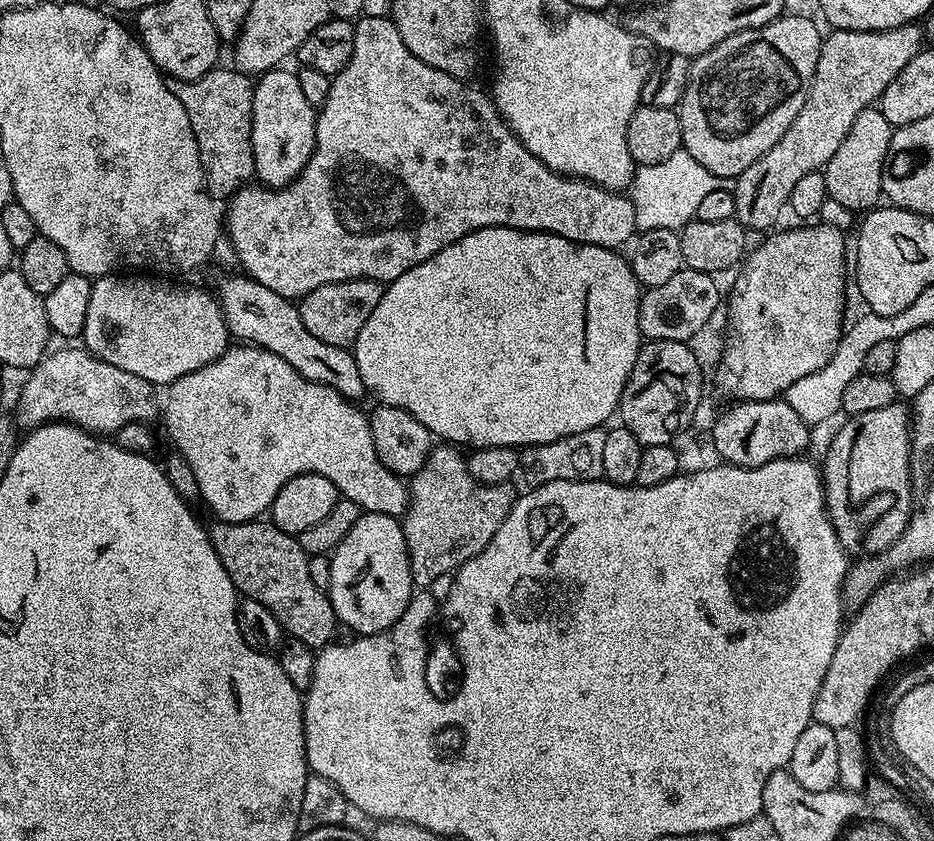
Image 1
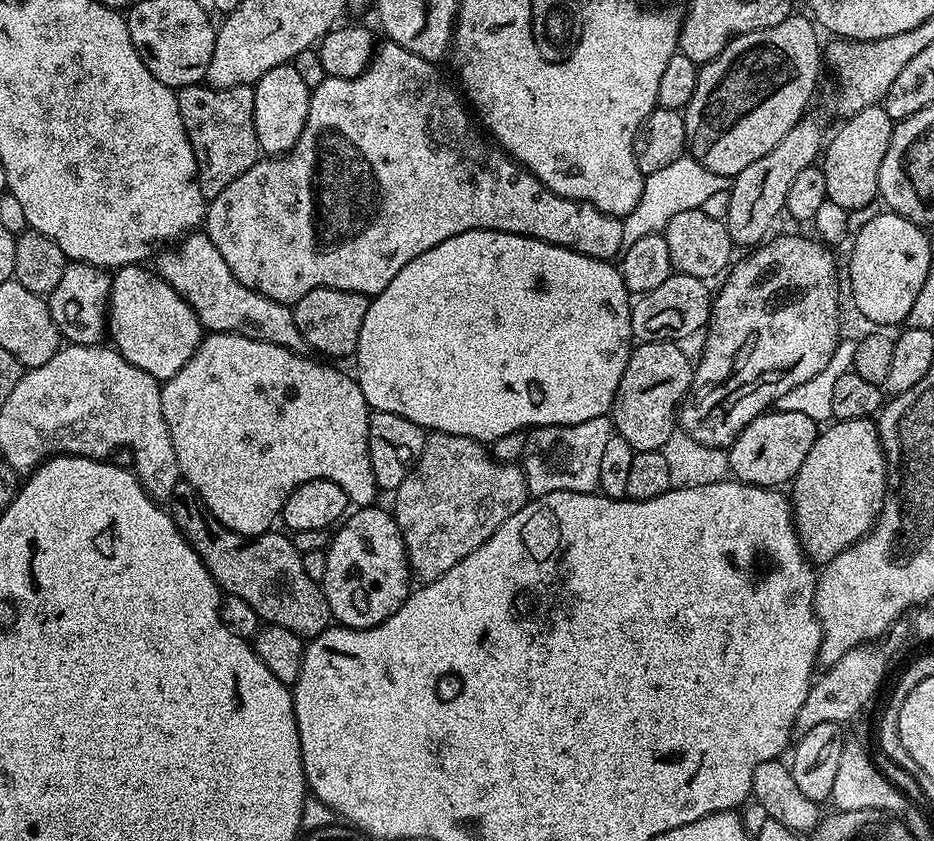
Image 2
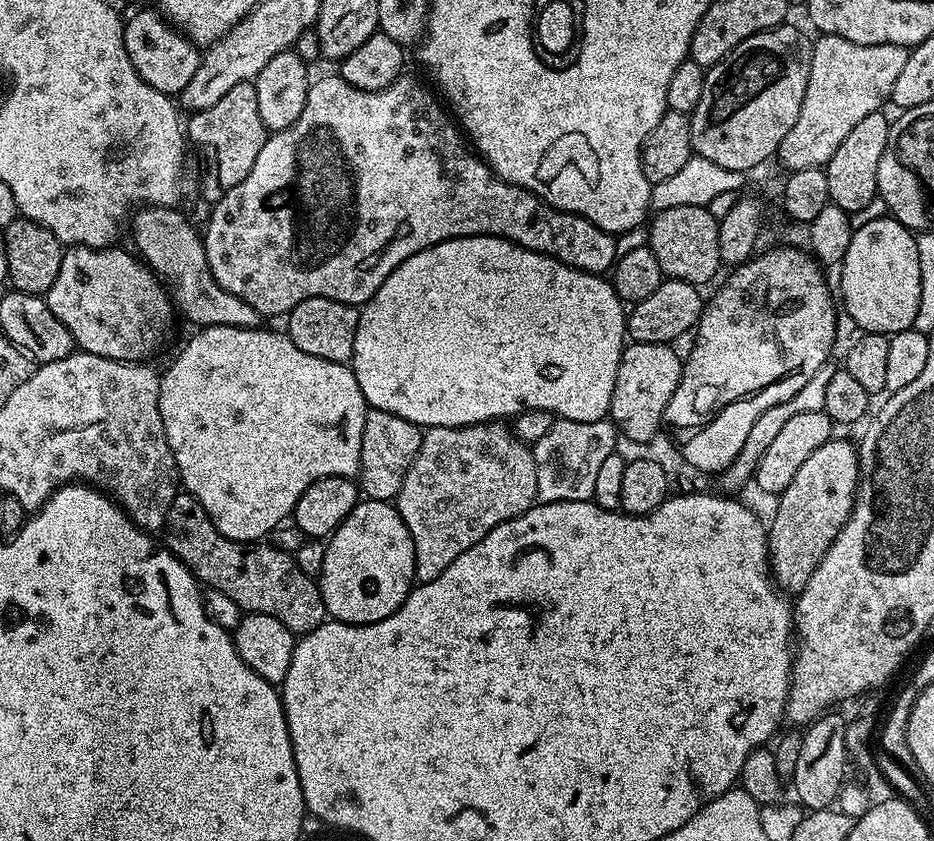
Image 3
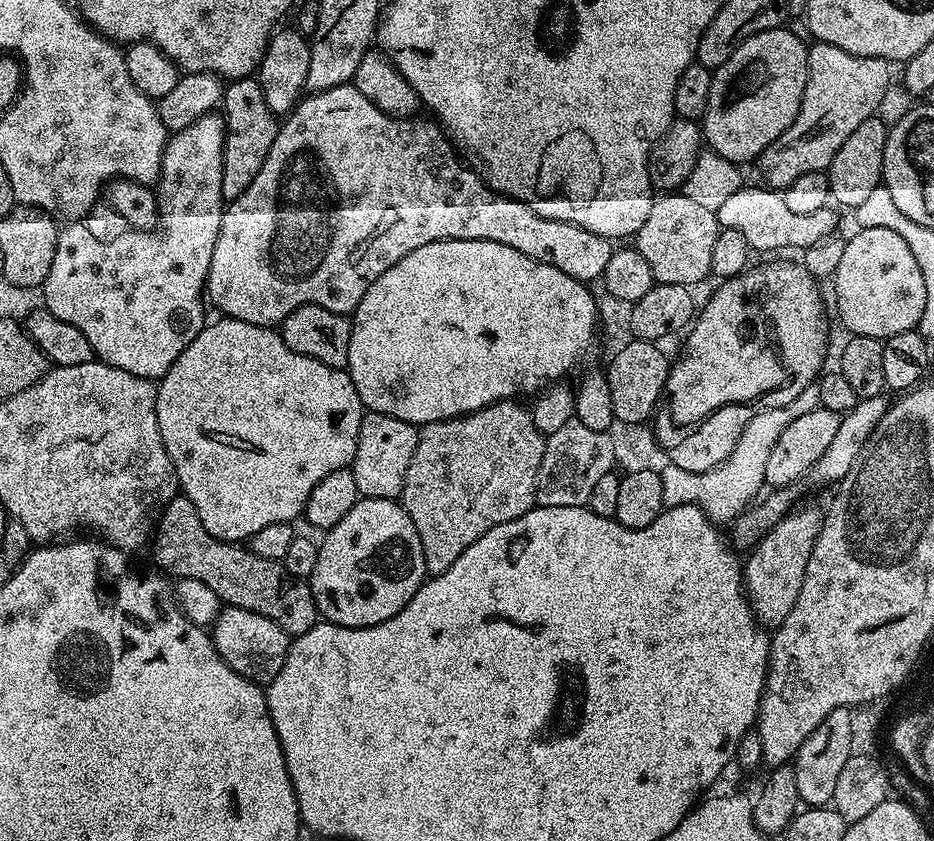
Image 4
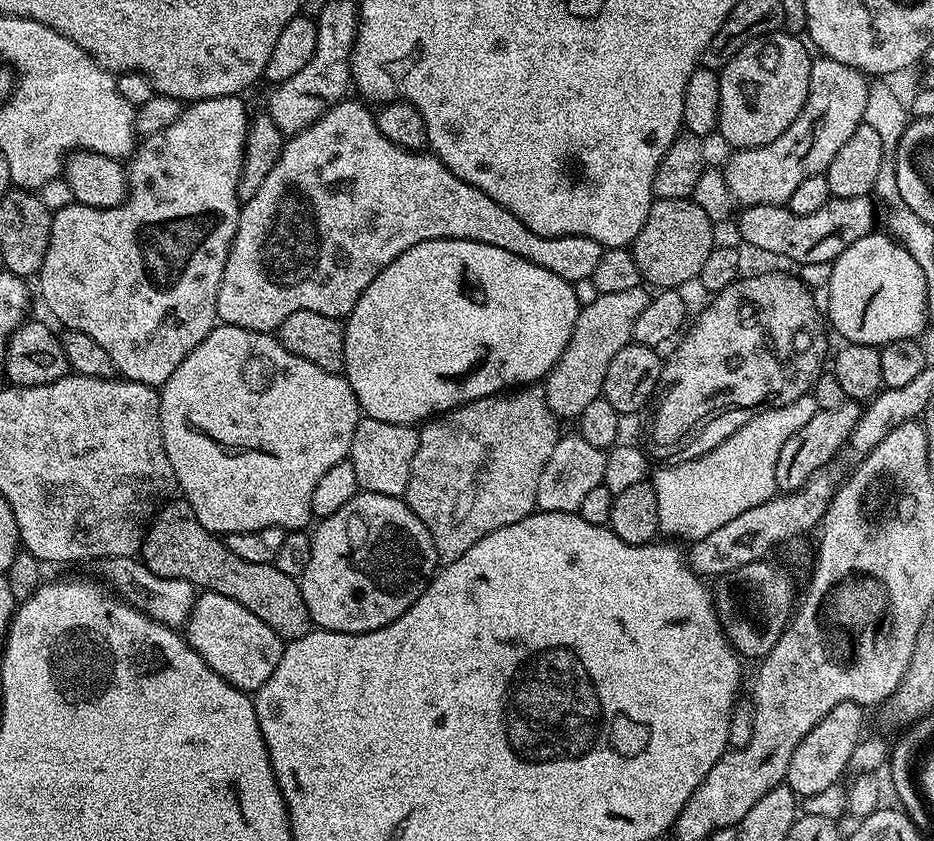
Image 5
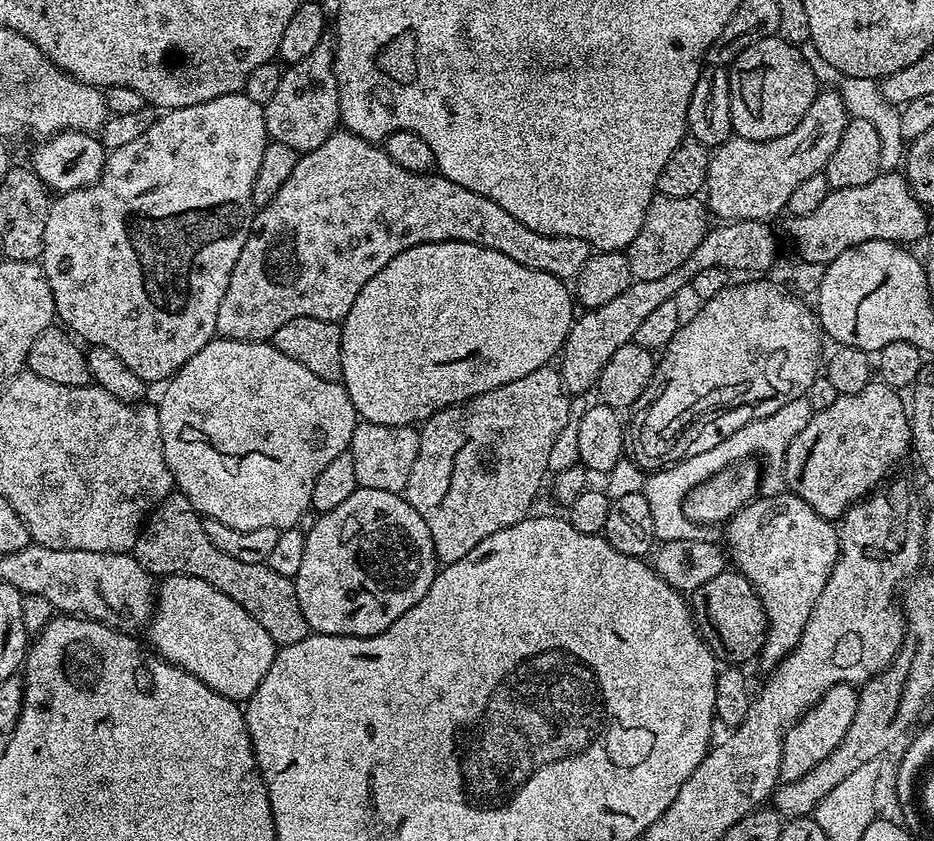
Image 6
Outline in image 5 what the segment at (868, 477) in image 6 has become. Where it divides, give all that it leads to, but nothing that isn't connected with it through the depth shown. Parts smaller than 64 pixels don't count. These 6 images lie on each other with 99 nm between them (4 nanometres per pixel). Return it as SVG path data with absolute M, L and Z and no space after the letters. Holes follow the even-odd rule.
M845 402L842 406L834 406L834 410L817 410L814 418L810 418L810 422L806 422L806 426L802 426L802 430L798 430L786 446L782 446L776 471L777 489L781 493L796 492L819 468L837 459L838 453L847 445L848 436L854 430L861 411L861 405L856 402Z

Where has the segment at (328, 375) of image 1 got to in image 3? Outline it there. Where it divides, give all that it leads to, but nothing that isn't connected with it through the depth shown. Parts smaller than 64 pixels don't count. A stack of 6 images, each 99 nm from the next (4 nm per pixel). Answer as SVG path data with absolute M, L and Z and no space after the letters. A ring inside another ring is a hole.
M140 206L135 209L130 225L132 224L132 240L136 243L135 251L139 259L143 260L167 285L175 309L190 323L196 324L192 326L257 327L262 320L260 313L254 310L254 306L246 306L246 302L222 290L208 265L201 229L199 227L196 229L182 213L176 211L180 210L175 207L151 206Z

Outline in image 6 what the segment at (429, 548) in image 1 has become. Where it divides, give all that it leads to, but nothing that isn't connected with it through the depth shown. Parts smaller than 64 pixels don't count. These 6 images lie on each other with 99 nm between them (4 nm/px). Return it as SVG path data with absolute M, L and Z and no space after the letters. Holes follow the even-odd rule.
M545 366L514 382L506 382L506 386L478 394L473 400L435 412L423 421L418 458L414 458L414 470L410 470L410 482L406 482L402 495L422 514L422 522L430 526L430 538L441 565L466 558L490 534L498 534L498 530L512 528L528 519L532 503L544 484L544 475L550 472L547 466L550 450L567 424L569 401L570 393L564 389L559 371Z

